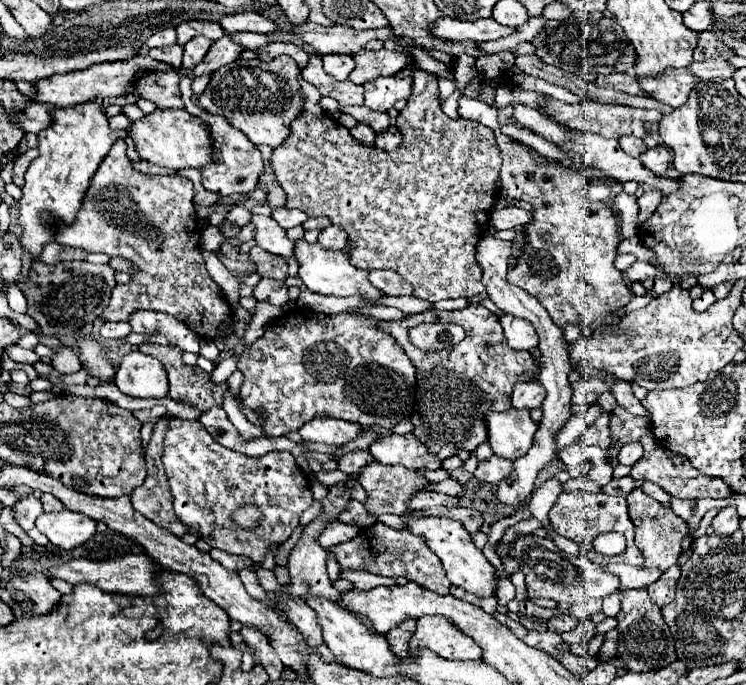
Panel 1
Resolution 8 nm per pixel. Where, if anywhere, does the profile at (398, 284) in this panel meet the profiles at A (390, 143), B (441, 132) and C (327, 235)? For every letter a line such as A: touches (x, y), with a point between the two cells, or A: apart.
A: apart
B: touches (398, 274)
C: apart

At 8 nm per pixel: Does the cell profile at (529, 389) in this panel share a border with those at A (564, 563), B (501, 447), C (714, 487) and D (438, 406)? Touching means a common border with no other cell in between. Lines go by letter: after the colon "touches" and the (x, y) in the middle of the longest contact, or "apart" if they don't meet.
A: apart
B: touches (520, 409)
C: apart
D: touches (513, 388)

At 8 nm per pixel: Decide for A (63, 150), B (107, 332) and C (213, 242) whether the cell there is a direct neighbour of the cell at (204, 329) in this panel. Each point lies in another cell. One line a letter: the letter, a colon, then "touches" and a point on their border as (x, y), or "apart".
A: touches (90, 183)
B: touches (116, 321)
C: touches (200, 238)

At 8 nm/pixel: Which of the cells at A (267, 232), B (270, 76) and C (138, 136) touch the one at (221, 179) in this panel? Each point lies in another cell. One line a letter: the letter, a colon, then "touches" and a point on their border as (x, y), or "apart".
A: apart
B: touches (228, 122)
C: touches (208, 135)

